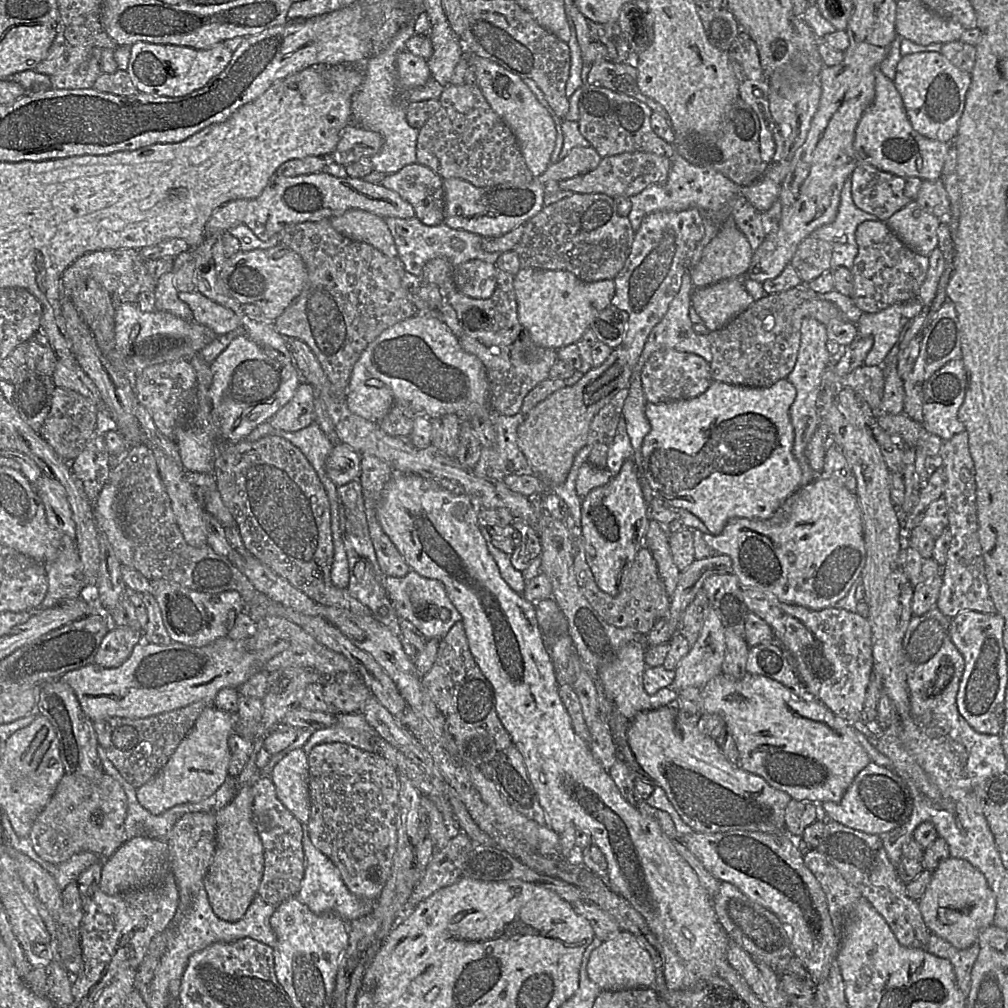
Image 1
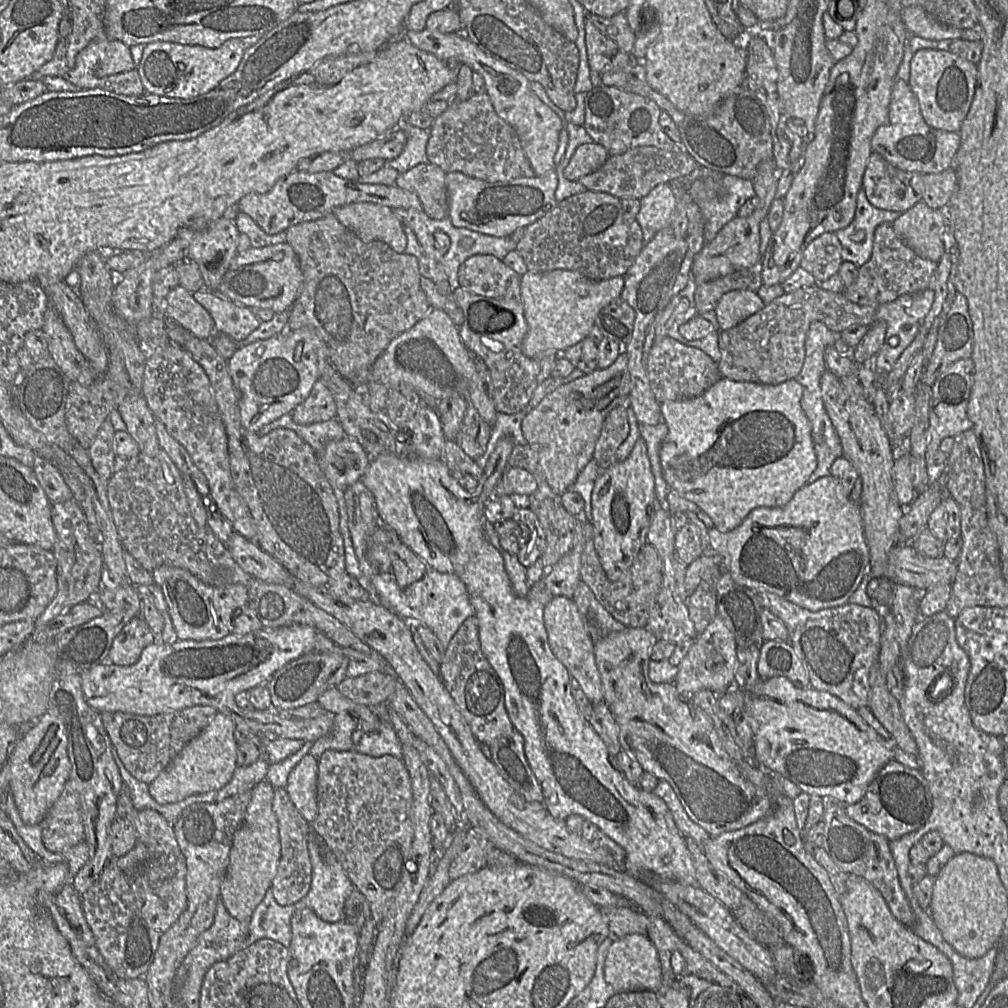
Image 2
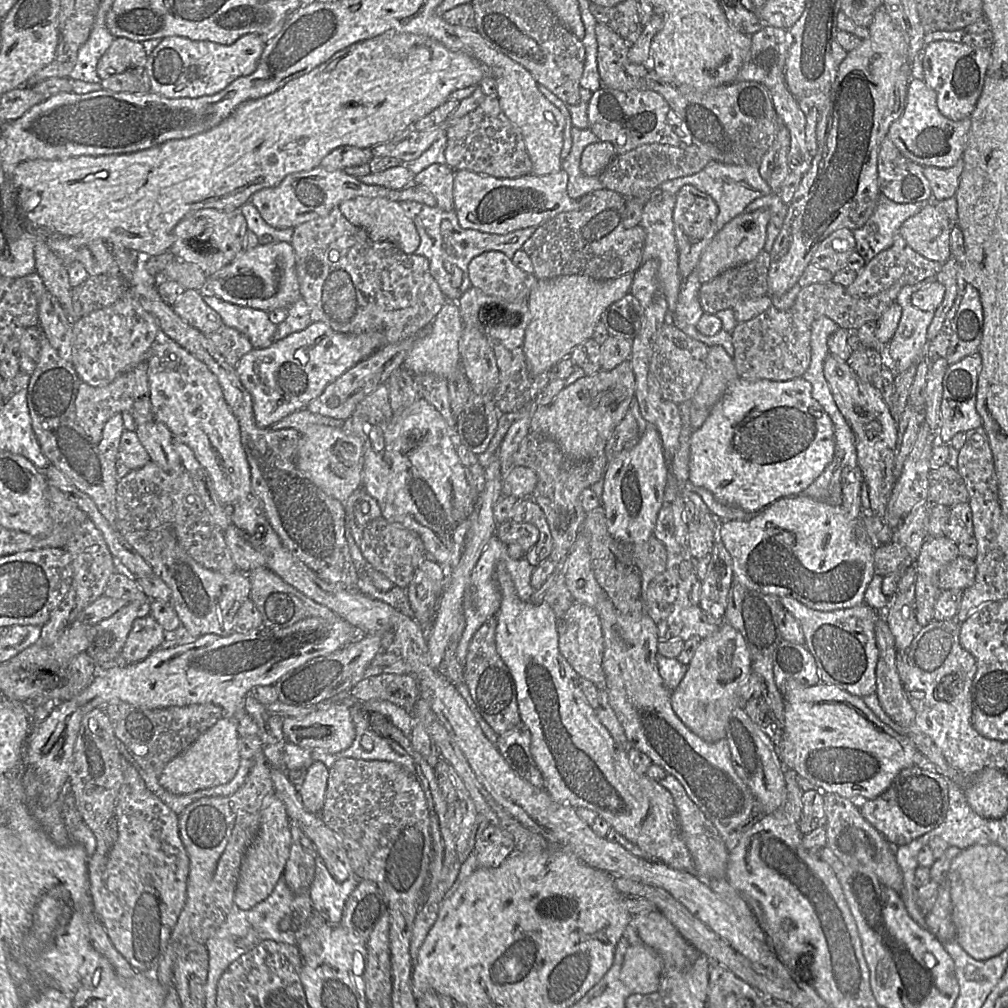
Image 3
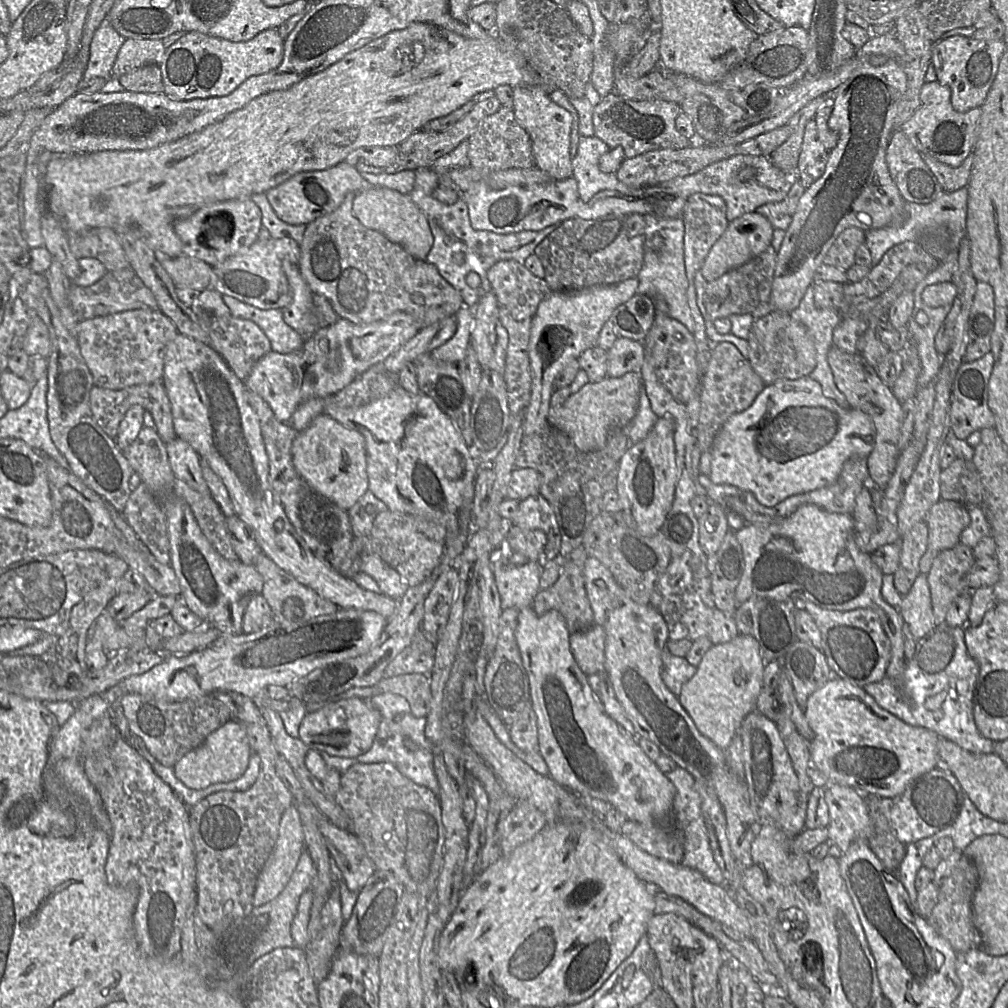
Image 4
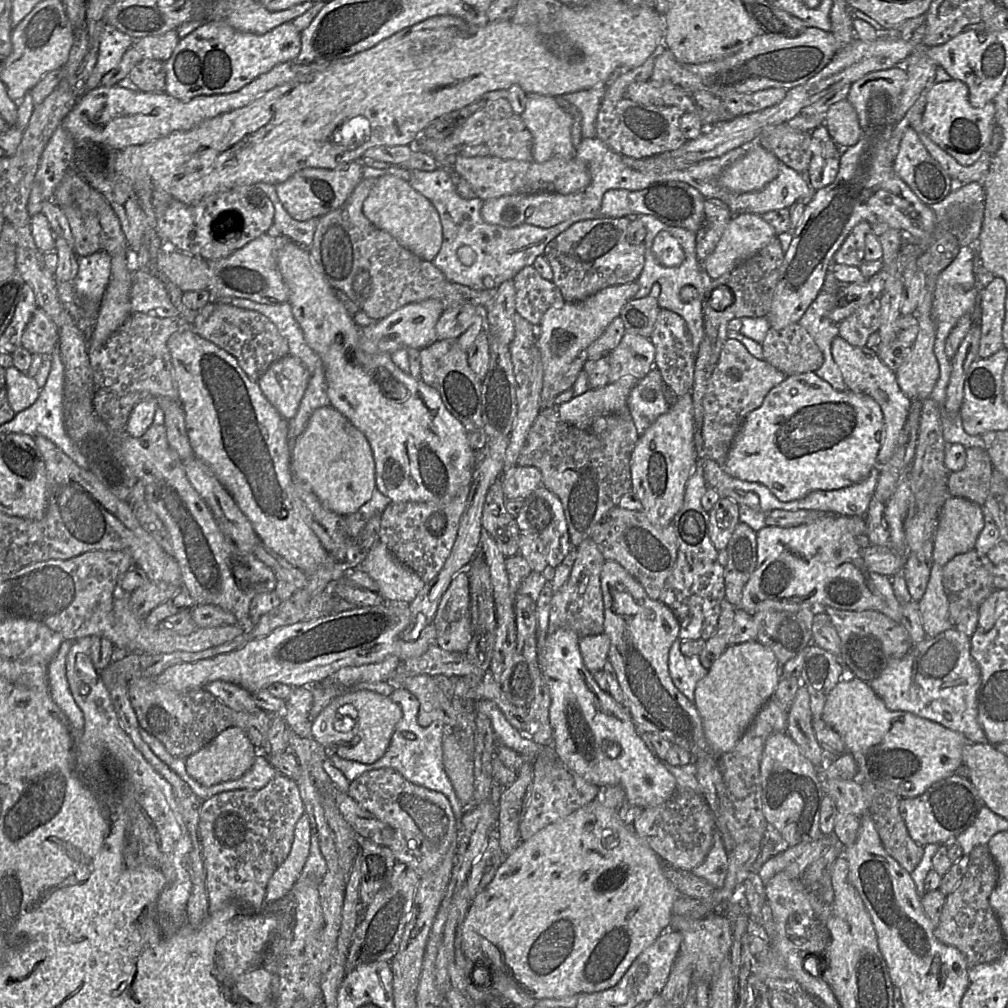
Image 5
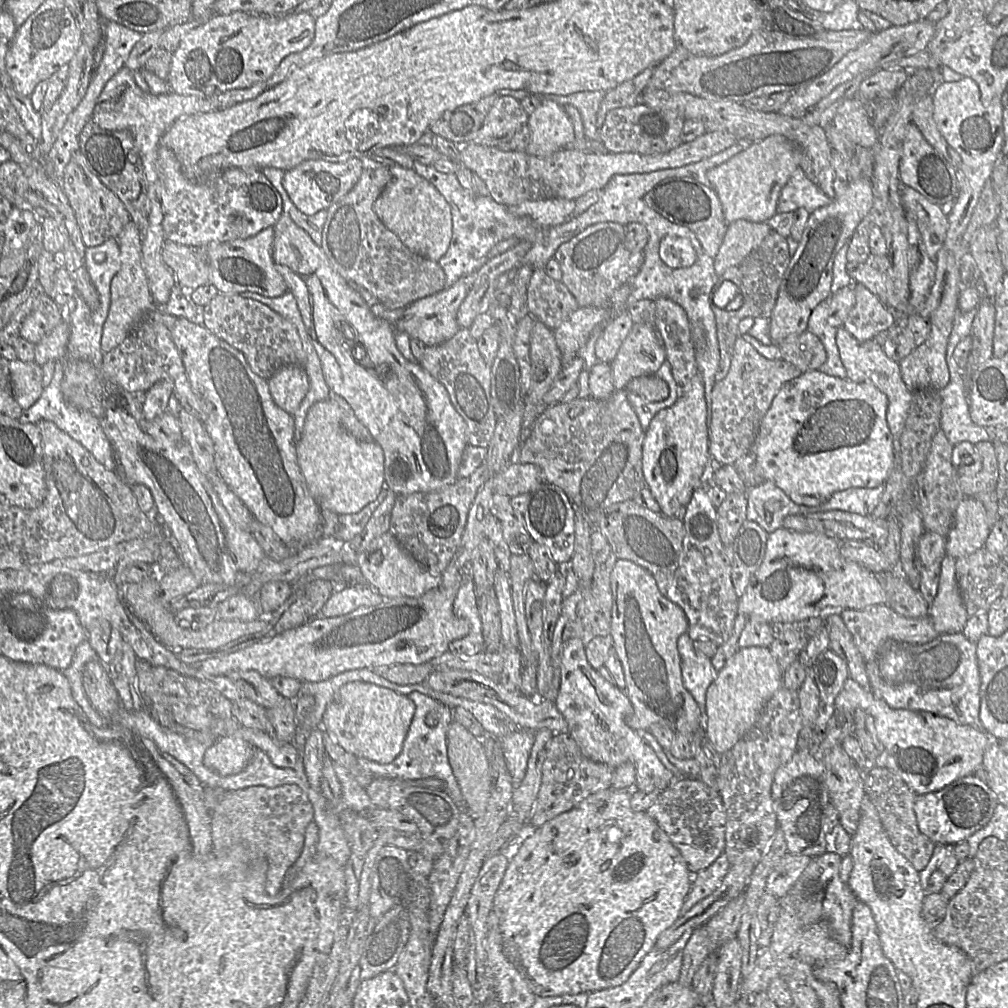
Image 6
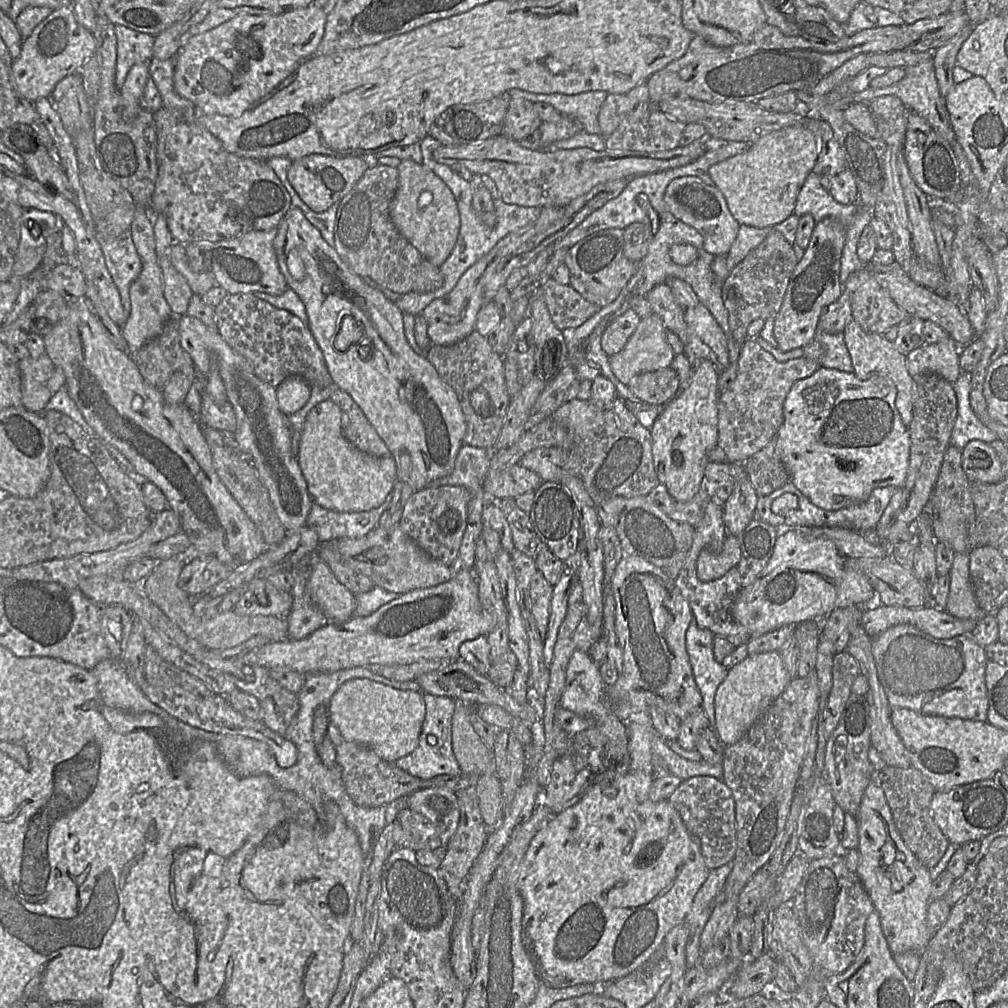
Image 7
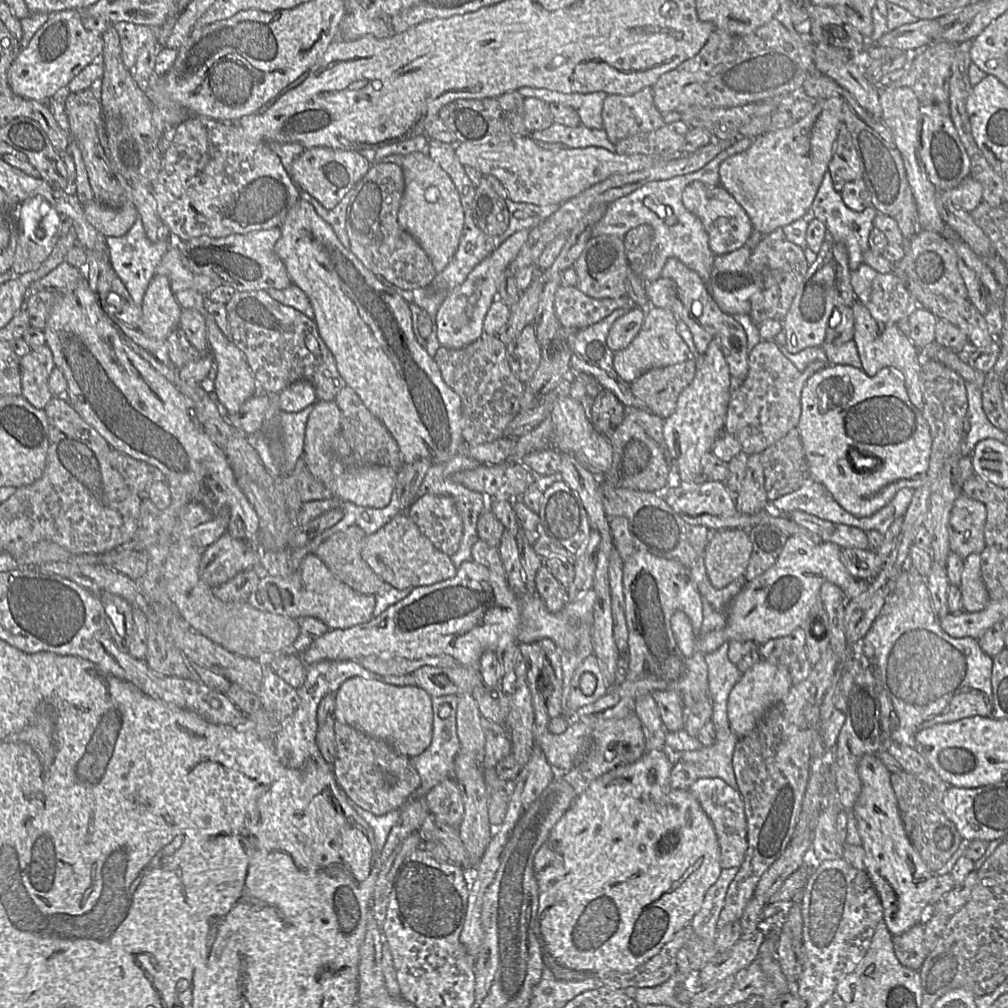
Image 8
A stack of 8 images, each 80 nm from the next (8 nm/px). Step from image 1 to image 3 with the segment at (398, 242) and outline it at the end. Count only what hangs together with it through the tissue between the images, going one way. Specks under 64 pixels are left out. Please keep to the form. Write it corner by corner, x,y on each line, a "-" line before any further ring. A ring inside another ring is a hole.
414,201
400,203
405,213
414,221
420,236
420,244
415,254
428,259
430,273
439,284
448,301
457,302
463,294
459,289
463,284
462,271
463,273
468,273
468,265
474,257
484,252
499,251
511,259
536,229
536,227
528,227
503,235
464,229
459,225
457,214
454,210
443,211
437,207
431,207
-
443,221
449,221
452,225
450,233
445,234
444,238
442,238
440,229

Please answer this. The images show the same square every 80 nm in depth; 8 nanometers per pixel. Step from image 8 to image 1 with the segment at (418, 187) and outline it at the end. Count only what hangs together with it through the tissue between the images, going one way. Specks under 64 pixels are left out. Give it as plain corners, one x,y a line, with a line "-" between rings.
349,209
332,217
330,221
332,227
340,234
370,244
388,257
398,255
385,218
360,209

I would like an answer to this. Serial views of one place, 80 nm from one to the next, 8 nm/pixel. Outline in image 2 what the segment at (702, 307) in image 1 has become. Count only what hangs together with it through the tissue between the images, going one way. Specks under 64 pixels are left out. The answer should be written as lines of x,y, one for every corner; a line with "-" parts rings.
733,290
725,293
714,310
717,331
735,327
762,310
765,305
757,293
749,290

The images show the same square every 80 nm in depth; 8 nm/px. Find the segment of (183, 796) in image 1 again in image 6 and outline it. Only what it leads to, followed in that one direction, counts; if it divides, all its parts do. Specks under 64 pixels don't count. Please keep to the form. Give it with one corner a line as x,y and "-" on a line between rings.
223,736
208,747
203,764
222,776
237,774
248,765
254,750
255,747
239,736

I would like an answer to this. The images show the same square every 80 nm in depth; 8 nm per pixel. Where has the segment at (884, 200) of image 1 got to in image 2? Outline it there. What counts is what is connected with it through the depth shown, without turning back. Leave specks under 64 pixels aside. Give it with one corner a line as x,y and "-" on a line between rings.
872,153
862,181
861,191
871,205
891,211
906,211
922,201
922,173
907,172

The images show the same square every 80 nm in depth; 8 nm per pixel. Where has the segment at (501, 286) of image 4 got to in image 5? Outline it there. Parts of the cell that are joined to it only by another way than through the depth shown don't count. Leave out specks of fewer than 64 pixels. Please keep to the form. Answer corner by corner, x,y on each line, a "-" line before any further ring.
533,266
524,267
514,277
516,313
531,324
539,325
545,312
566,301
559,288
544,279

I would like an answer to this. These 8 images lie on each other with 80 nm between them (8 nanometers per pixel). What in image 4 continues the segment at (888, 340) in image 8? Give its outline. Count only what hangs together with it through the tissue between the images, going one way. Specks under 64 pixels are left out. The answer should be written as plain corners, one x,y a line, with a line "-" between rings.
833,345
828,352
827,362
838,390
846,398
847,407
869,415
875,426
875,445
867,456
866,463
869,483
876,489
884,490
899,456
898,441
904,418
902,402
893,394
891,386
879,378
875,368
870,366
858,351
849,353

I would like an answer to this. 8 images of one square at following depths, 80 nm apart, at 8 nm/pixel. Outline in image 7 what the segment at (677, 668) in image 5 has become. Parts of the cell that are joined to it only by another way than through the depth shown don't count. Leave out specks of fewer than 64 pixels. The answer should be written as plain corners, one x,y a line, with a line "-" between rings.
695,620
686,632
686,650
696,685
703,698
701,708
705,711
711,728
715,728
715,694
729,671
714,656
716,638
711,631
699,628

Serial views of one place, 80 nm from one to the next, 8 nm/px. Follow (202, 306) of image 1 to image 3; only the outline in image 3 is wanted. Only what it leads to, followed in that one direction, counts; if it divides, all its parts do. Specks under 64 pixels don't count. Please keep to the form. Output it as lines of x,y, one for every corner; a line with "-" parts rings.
215,295
202,297
219,314
223,325
244,334
254,348
267,348
276,341
277,325
269,320
267,311
239,306

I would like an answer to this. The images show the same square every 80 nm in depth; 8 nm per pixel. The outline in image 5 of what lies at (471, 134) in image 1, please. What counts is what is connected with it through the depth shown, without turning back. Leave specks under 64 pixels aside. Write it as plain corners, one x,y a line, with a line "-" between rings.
517,115
494,123
486,135
486,143
490,148
486,156
519,161
533,160
532,135

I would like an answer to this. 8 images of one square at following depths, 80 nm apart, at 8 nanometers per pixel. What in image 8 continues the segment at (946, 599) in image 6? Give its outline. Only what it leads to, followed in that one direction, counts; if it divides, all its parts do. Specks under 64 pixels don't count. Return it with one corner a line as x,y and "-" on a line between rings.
971,554
964,559
959,588
964,612
981,611
990,603
989,594
981,575
980,555

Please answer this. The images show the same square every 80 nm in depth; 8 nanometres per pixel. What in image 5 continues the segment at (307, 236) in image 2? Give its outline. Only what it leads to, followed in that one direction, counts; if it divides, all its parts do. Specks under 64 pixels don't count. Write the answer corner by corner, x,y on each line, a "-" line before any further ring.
363,177
341,206
321,216
312,244
307,248
312,265
338,292
348,310
352,314
362,311
370,318
379,320
407,304
430,298
440,299
445,305
445,310
467,303
482,308
486,307
494,299
497,289
474,290
449,282
431,261
425,261
414,255
401,246
389,233
378,229
366,218
362,210
363,203
377,183
377,179

